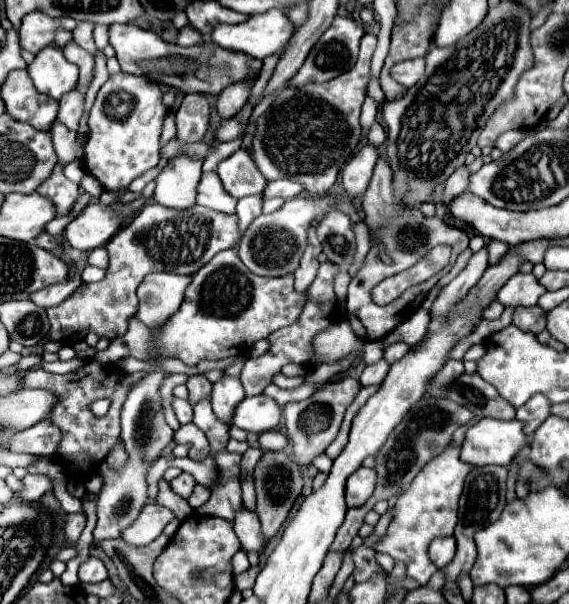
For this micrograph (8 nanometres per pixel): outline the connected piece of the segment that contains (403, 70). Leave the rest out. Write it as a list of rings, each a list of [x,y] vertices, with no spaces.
[[[410,59],[410,61],[402,61],[398,65],[392,67],[392,77],[402,83],[404,87],[412,87],[420,81],[420,77],[424,75],[424,59]]]

